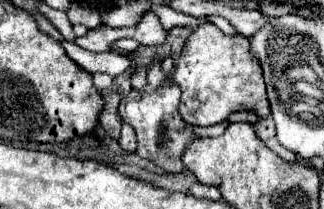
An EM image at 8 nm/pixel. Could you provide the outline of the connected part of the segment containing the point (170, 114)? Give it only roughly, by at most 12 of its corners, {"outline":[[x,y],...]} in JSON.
{"outline":[[180,88],[120,102],[138,136],[136,154],[182,172],[180,154],[196,138],[178,114]]}

